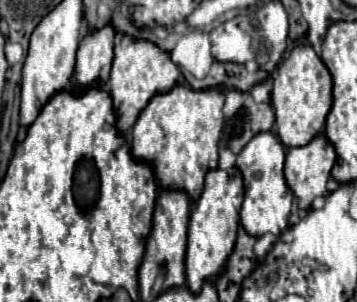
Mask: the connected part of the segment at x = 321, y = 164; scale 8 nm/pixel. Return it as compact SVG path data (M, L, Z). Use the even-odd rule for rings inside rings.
M316 135L302 147L290 147L286 153L286 181L300 201L300 209L310 209L316 197L326 195L326 181L336 163L334 145L326 135Z

